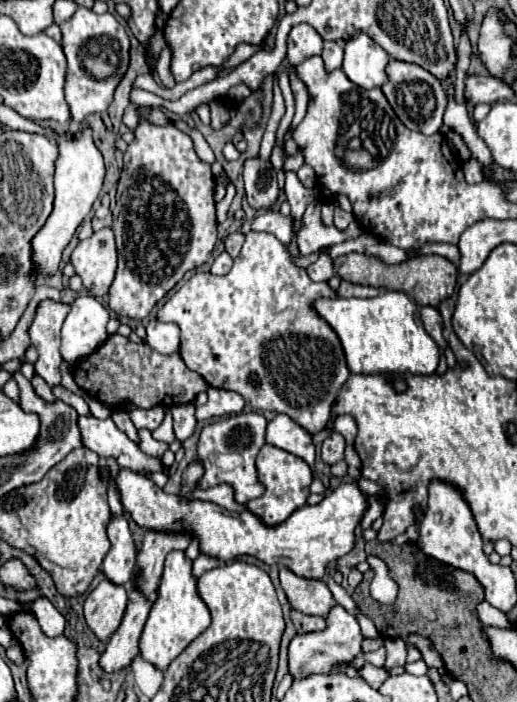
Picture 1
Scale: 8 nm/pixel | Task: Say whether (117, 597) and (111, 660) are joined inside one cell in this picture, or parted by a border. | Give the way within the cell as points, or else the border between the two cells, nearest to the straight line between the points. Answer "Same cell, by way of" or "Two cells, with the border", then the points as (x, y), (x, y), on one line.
Two cells, with the border (105, 644), (107, 644), (110, 637), (122, 624), (122, 619), (126, 614), (129, 603), (128, 587)

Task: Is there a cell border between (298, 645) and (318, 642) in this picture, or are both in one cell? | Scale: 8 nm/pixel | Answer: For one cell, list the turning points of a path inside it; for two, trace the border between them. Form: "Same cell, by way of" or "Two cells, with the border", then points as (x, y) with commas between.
Same cell, by way of (304, 649)

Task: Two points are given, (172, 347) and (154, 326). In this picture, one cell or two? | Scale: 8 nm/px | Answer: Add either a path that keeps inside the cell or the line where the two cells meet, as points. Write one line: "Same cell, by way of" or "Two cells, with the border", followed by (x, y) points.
Same cell, by way of (158, 339)

